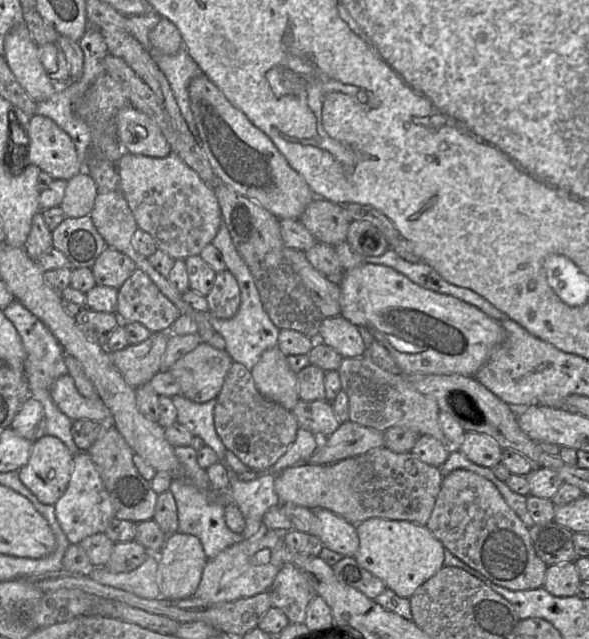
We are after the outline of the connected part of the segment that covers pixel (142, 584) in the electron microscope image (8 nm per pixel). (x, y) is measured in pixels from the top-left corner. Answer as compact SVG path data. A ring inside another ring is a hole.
M148 554L138 568L125 573L112 573L105 567L95 567L90 573L95 582L121 589L145 599L158 599L157 555Z

